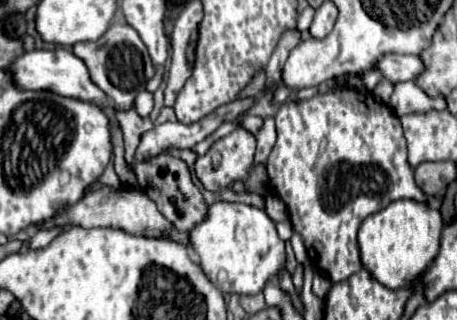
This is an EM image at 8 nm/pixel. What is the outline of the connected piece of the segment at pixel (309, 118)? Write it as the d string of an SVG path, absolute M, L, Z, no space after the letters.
M337 87L335 91L319 93L305 101L283 103L275 115L275 125L277 143L265 163L271 189L287 205L293 229L301 235L313 267L323 271L333 283L345 281L363 267L357 243L357 231L363 219L377 213L381 207L387 207L395 199L427 199L415 185L413 169L407 163L407 145L401 121L391 107L375 101L369 91Z

